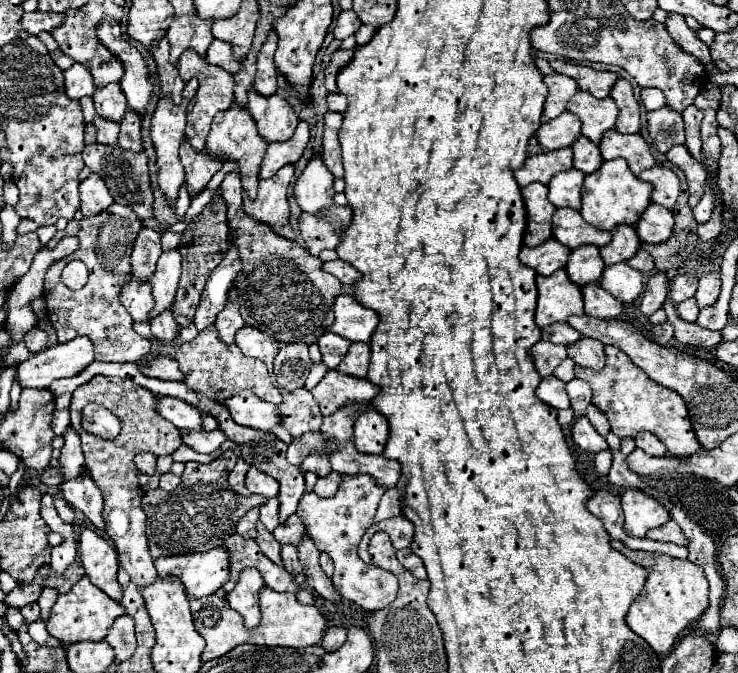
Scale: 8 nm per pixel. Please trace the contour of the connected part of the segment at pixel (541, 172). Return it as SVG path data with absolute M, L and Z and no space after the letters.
M561 148L553 152L543 152L537 156L531 156L519 170L515 170L515 180L523 188L531 182L549 184L549 180L563 170L573 168L573 154L571 148Z

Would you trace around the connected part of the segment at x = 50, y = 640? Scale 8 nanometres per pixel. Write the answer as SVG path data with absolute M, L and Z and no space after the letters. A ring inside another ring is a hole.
M37 620L37 622L31 622L29 624L29 634L33 640L37 640L39 644L43 646L49 646L49 644L57 644L57 646L63 646L61 640L53 638L49 632L47 632L47 624L43 620Z

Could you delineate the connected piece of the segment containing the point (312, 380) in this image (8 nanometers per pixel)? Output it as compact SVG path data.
M313 364L313 368L311 368L311 372L309 372L309 376L307 376L307 382L305 382L305 388L307 390L311 390L311 388L315 388L317 386L317 382L325 376L325 366L323 364Z

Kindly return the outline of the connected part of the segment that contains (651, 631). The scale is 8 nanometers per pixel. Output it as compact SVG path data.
M611 540L611 546L647 570L647 582L637 598L637 606L631 606L627 614L629 628L635 630L635 634L639 634L657 654L669 654L681 632L709 606L709 582L701 566L665 554L631 550L621 540Z

